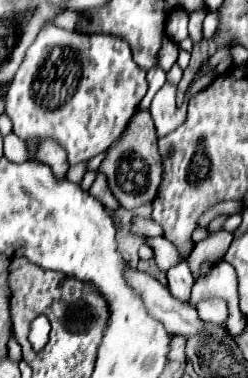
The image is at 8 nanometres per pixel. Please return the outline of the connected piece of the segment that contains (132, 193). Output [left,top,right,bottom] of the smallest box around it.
[99,111,163,211]

